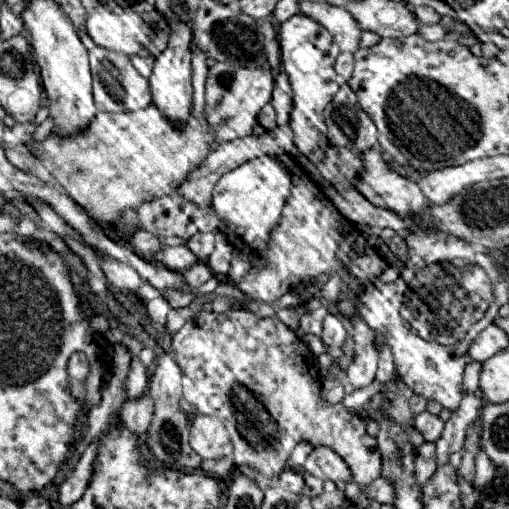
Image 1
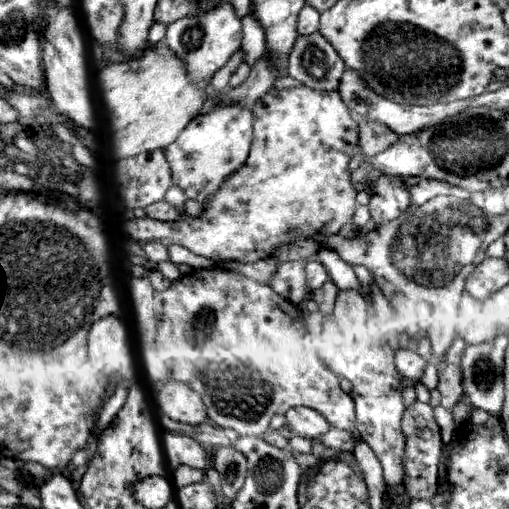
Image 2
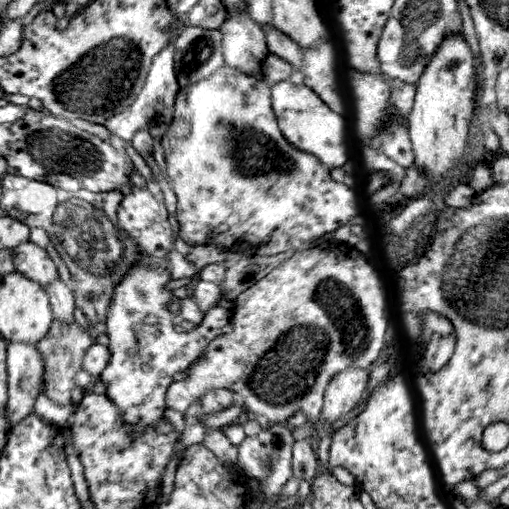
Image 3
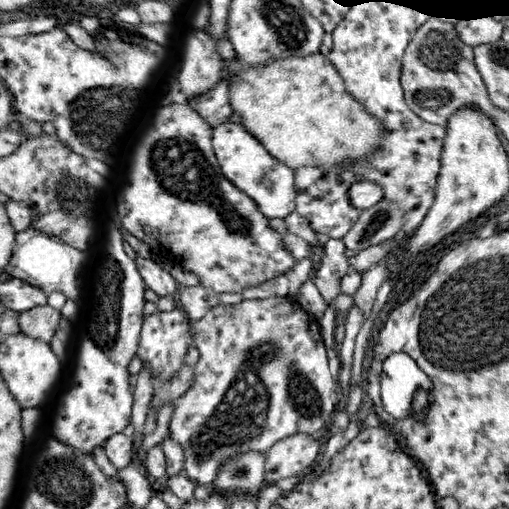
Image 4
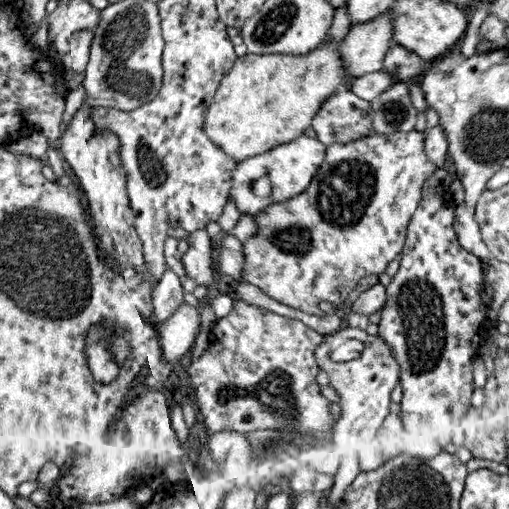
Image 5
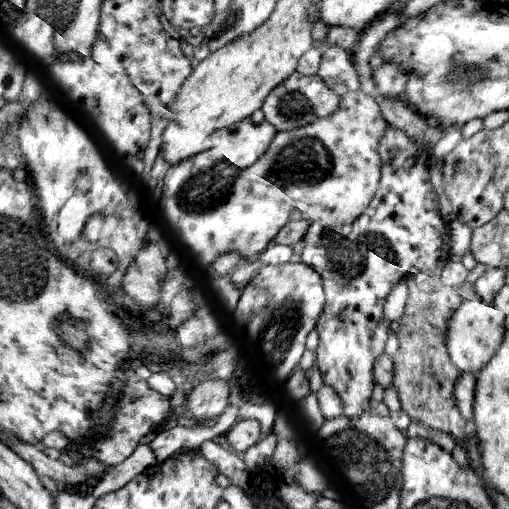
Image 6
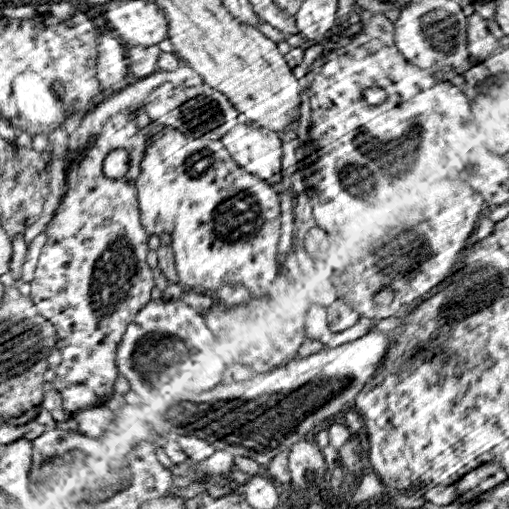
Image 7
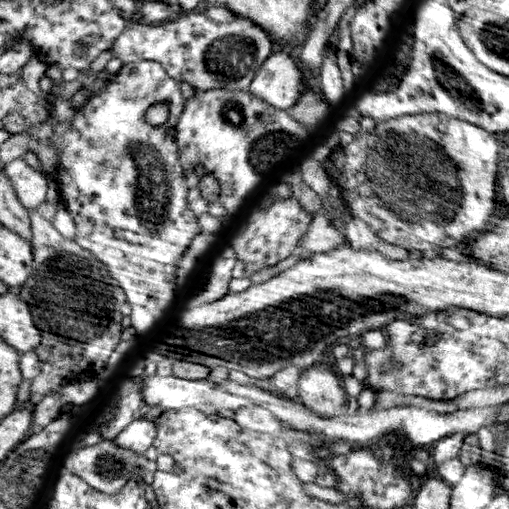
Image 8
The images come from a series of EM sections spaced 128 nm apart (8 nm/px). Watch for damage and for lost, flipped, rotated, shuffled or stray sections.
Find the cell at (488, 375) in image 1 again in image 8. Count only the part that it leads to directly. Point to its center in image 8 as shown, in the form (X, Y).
(11, 316)

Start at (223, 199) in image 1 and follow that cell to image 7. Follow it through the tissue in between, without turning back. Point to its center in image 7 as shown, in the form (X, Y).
(254, 148)

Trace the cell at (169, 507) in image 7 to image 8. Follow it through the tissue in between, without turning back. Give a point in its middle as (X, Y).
(139, 435)

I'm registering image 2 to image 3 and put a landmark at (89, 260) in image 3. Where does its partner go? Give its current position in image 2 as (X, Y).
(444, 265)

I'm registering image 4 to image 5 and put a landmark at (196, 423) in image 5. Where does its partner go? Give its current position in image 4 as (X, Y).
(327, 433)

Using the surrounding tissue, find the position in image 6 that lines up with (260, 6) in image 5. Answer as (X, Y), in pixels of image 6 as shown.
(215, 5)

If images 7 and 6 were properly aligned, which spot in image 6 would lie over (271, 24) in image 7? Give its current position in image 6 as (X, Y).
(232, 16)

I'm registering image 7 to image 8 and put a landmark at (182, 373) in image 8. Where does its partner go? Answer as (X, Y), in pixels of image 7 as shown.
(192, 450)

